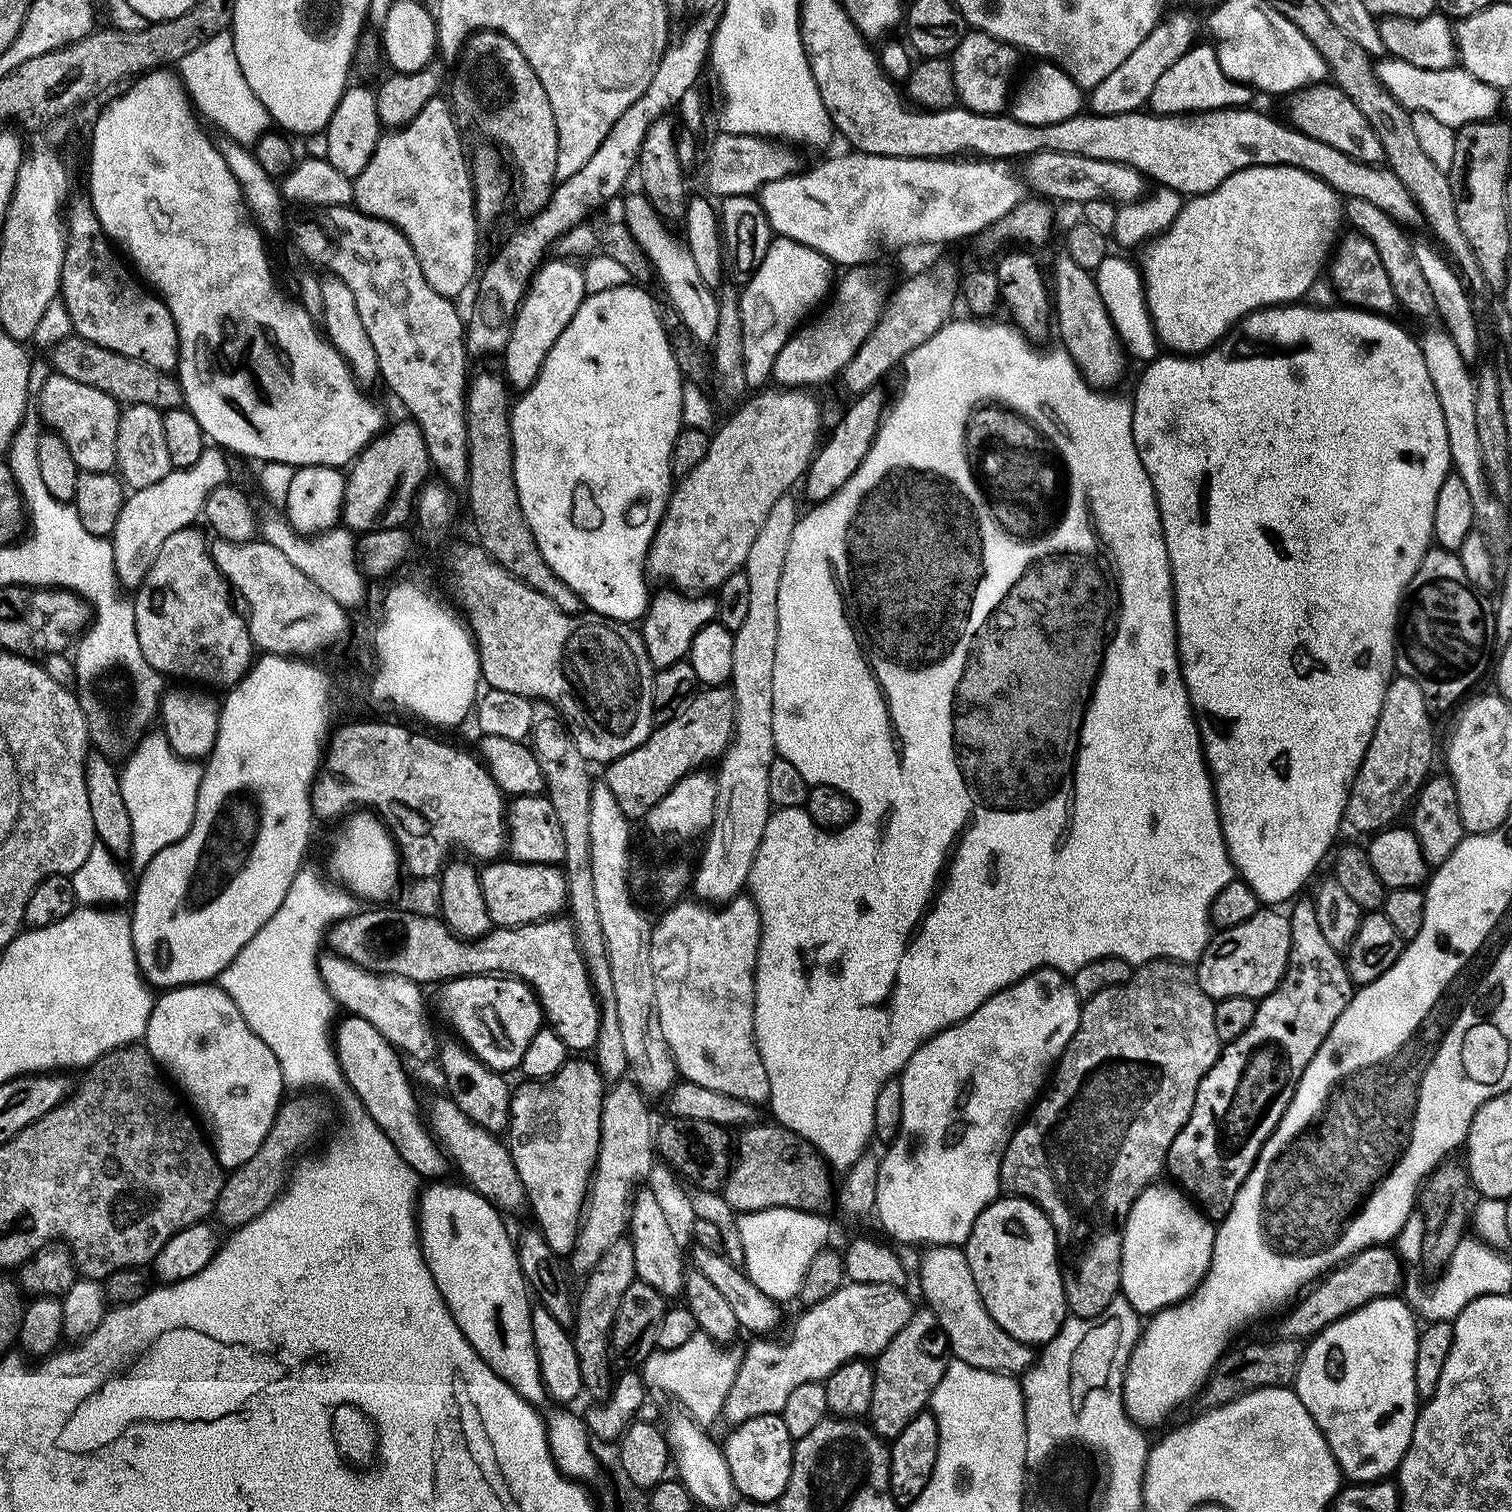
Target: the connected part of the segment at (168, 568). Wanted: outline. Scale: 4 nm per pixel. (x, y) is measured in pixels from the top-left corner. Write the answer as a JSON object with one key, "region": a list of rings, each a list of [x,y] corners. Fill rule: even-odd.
{"region":[[[193,526],[170,534],[170,538],[162,542],[162,550],[158,550],[158,558],[154,558],[139,588],[135,589],[134,622],[138,646],[142,646],[142,654],[149,666],[165,678],[181,676],[184,682],[201,680],[204,684],[231,686],[252,667],[254,645],[245,613],[239,607],[232,608],[232,600],[228,597],[230,585],[214,562],[210,540],[198,529]]]}

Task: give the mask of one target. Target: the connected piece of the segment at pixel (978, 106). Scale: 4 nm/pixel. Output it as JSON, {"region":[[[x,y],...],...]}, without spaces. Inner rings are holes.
{"region":[[[965,31],[962,42],[950,54],[957,101],[972,112],[1003,113],[1010,104],[1012,75],[1016,72],[1016,56],[1018,57],[1017,49],[1011,44],[995,40],[985,32]]]}

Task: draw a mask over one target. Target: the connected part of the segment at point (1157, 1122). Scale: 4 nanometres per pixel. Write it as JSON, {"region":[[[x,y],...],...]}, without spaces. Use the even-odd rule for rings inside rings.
{"region":[[[1151,960],[1148,964],[1139,965],[1131,978],[1122,982],[1122,986],[1110,986],[1102,994],[1083,1001],[1080,1009],[1080,1025],[1074,1030],[1074,1038],[1056,1061],[1054,1071],[1043,1089],[1042,1095],[1033,1103],[1030,1111],[1019,1121],[1018,1127],[1008,1140],[1004,1157],[1000,1163],[1000,1187],[1005,1193],[1023,1196],[1032,1200],[1048,1216],[1056,1235],[1056,1251],[1060,1253],[1060,1273],[1064,1279],[1064,1303],[1067,1311],[1073,1316],[1094,1318],[1101,1316],[1110,1306],[1110,1302],[1120,1292],[1120,1267],[1122,1266],[1122,1238],[1124,1237],[1124,1220],[1130,1214],[1138,1194],[1161,1179],[1168,1163],[1170,1142],[1186,1126],[1190,1110],[1194,1110],[1194,1098],[1204,1075],[1218,1062],[1222,1042],[1214,1031],[1214,1010],[1216,1005],[1198,986],[1195,971],[1187,963],[1178,960]]]}

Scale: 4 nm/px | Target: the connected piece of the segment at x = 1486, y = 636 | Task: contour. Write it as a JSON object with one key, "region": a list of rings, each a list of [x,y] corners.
{"region":[[[1439,546],[1429,547],[1404,593],[1396,634],[1395,671],[1420,687],[1433,714],[1451,713],[1473,691],[1484,671],[1489,671],[1496,618],[1480,596],[1481,589],[1470,582],[1459,555]]]}

